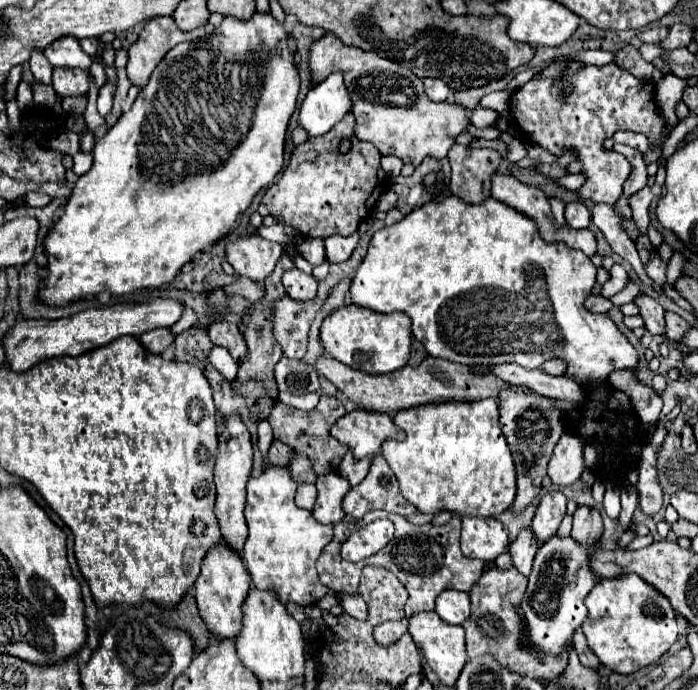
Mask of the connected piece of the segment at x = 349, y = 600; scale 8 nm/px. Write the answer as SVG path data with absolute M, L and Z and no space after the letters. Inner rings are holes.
M340 594L342 598L342 608L354 616L356 620L368 620L368 606L362 600L362 596L348 596L348 594Z

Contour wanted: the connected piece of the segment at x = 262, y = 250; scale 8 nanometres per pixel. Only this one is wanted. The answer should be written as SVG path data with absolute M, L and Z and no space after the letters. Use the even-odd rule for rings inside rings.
M246 234L226 246L226 260L232 264L238 276L246 276L254 282L262 282L274 270L282 246L264 240L258 234Z

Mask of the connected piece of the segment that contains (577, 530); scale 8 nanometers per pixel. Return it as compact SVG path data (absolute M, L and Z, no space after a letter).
M578 506L574 512L572 536L584 544L598 540L602 536L602 514L600 514L600 510L590 508L590 506Z

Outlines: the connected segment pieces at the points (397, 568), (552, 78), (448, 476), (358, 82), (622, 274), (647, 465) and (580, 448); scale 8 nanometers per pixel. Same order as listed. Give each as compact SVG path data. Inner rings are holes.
M388 514L388 518L396 526L394 540L384 550L380 550L372 558L368 558L366 564L376 564L376 566L382 566L382 568L390 570L392 574L396 574L396 578L408 590L408 602L404 606L404 618L402 620L390 620L390 622L384 622L374 629L374 637L378 640L378 644L382 644L382 646L388 646L388 644L396 642L408 630L406 628L408 620L416 612L434 610L434 600L440 592L444 592L444 590L470 592L474 582L484 572L484 562L482 560L470 560L470 558L462 556L462 550L460 550L460 520L454 518L452 522L448 522L444 526L432 526L432 524L416 526L416 524L408 522L404 516L398 516L398 514Z
M558 60L516 90L510 104L514 120L534 144L550 150L554 156L560 156L564 148L572 148L580 154L586 184L578 194L596 204L616 204L630 172L628 160L618 152L604 152L602 142L618 130L634 130L646 134L652 146L666 128L664 116L658 112L654 102L654 86L634 78L616 64L584 66L574 60Z
M494 398L474 402L446 400L438 404L420 404L396 412L394 424L406 432L406 440L384 440L382 454L394 470L402 494L420 512L434 514L438 510L448 510L462 516L498 516L512 506L516 492L516 472L512 452L500 430L498 402Z
M324 34L320 40L316 40L310 48L310 70L312 70L312 82L322 82L324 78L328 78L332 72L342 72L346 86L350 88L350 98L354 100L354 108L352 114L356 116L356 136L360 140L368 140L372 144L376 144L376 148L380 150L382 156L398 156L404 164L412 164L418 166L426 156L438 156L444 158L450 150L452 144L456 144L456 138L460 134L466 132L466 128L470 126L470 114L466 112L464 106L460 104L448 104L448 102L432 102L428 100L428 96L424 94L424 86L422 80L418 76L414 76L410 70L394 64L392 60L380 58L374 52L364 52L356 46L346 46L342 44L342 40L334 34ZM392 92L400 92L404 94L408 100L404 104L394 104L390 102L388 94Z
M614 264L610 274L612 274L612 278L604 284L604 294L606 296L614 296L618 290L622 290L624 284L626 284L626 278L628 278L624 266L620 266L620 264Z
M658 424L652 440L642 448L642 458L638 462L640 480L638 480L636 490L640 494L640 506L642 506L644 514L652 514L662 508L662 488L656 482L654 460L656 460L656 452L664 438L666 438L666 428L664 428L664 424Z
M564 432L548 464L548 476L558 486L574 484L584 472L584 442L580 436Z

